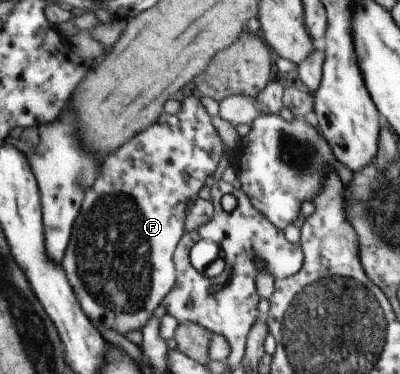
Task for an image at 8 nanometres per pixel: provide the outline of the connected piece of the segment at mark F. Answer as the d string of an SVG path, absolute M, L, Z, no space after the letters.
M186 97L181 101L181 107L175 115L169 115L162 112L155 123L149 124L143 132L136 133L132 139L126 141L119 149L107 154L103 163L100 164L99 175L97 181L92 185L91 189L87 189L84 193L83 201L78 216L72 223L72 228L68 237L66 248L64 249L62 258L59 261L65 277L81 305L83 313L89 319L97 319L109 329L114 329L125 337L125 333L132 329L141 329L145 322L152 315L153 310L162 303L169 291L175 287L176 270L174 262L175 249L179 246L180 237L184 235L184 217L188 212L188 204L193 203L197 197L197 191L205 185L207 176L215 171L219 159L224 152L224 145L222 144L219 134L215 131L210 120L210 115L204 110L200 104L200 100L191 97Z

